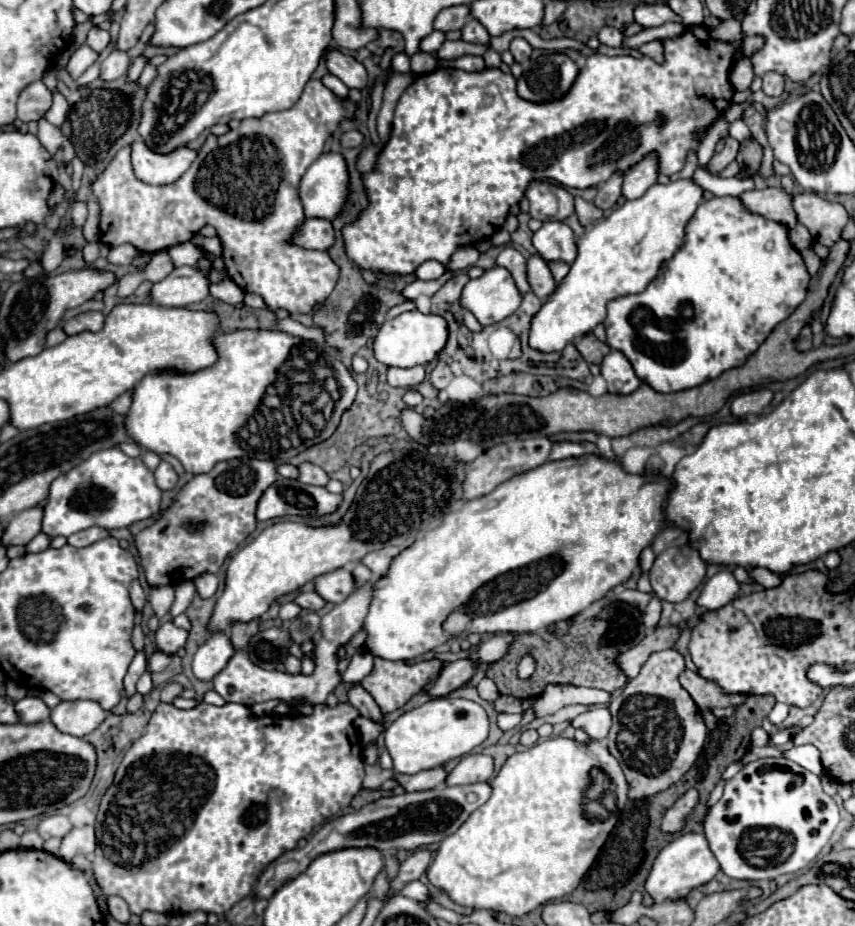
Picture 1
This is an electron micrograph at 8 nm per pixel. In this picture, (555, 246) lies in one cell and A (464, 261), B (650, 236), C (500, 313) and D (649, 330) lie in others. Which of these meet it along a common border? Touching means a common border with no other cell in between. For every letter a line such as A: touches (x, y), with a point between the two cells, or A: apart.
A: apart
B: touches (575, 254)
C: apart
D: apart

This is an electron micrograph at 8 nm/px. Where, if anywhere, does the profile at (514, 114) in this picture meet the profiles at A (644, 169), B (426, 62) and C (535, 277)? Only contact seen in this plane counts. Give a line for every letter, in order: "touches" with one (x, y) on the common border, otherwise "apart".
A: touches (645, 158)
B: touches (428, 71)
C: apart

